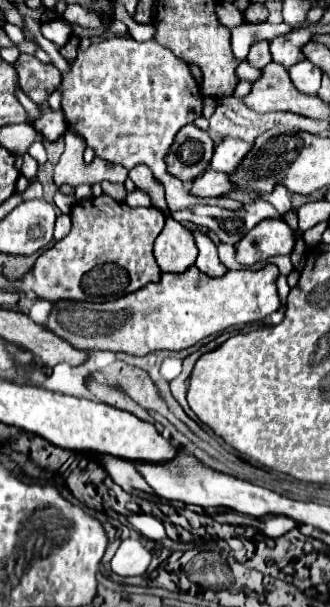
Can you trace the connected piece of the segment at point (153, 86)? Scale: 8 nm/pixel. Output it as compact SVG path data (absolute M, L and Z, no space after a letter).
M112 37L92 43L86 51L78 49L76 59L70 63L70 71L62 73L58 89L62 91L62 111L68 127L94 149L96 157L108 163L126 169L140 163L148 165L154 177L166 187L166 203L172 213L196 203L226 209L242 207L226 197L194 197L188 193L186 183L166 171L164 159L176 133L202 115L200 85L192 77L188 65L172 55L170 49L156 41L138 43L132 37Z

